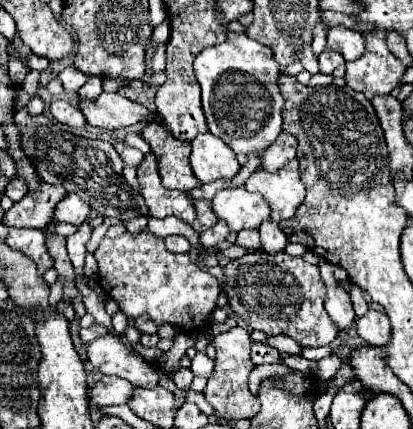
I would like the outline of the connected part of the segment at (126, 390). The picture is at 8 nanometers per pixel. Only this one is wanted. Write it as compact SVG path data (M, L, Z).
M103 375L91 391L91 401L95 405L125 405L133 391L135 387L127 379Z

